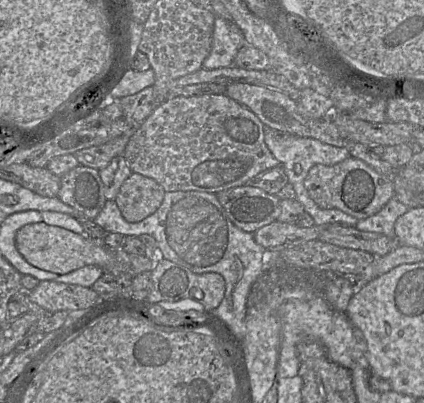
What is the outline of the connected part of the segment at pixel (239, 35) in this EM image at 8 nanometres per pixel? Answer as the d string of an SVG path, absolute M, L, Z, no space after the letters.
M216 17L212 36L212 46L209 55L203 62L203 68L231 67L241 47L245 45L245 38L240 28L231 20Z

